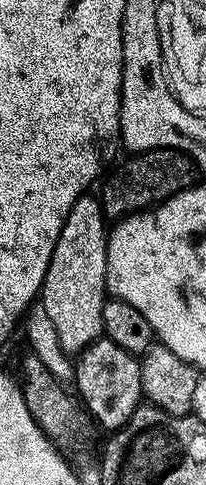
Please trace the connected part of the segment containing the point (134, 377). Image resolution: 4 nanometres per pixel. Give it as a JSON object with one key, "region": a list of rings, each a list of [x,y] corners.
{"region":[[[105,337],[94,340],[80,352],[74,363],[72,383],[73,386],[78,386],[76,395],[85,414],[87,411],[100,426],[107,427],[107,432],[113,433],[123,427],[144,399],[141,372],[141,362],[124,349],[120,349],[120,345]]]}

